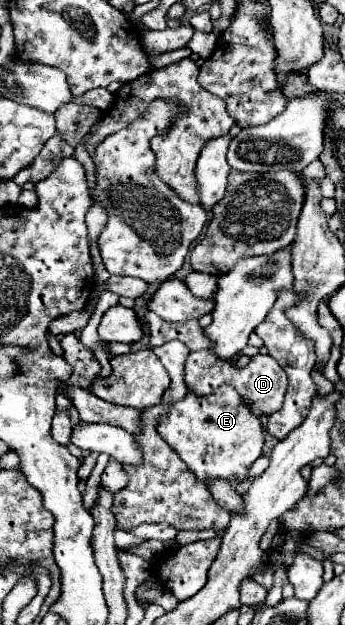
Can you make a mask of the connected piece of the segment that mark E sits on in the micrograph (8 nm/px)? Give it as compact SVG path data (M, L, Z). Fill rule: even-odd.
M221 385L209 395L197 395L193 391L187 391L187 395L181 401L173 403L169 407L169 411L159 417L157 433L167 441L169 447L173 447L173 451L183 459L183 463L201 481L217 479L217 477L223 477L227 481L231 477L235 477L237 481L241 481L247 475L247 469L251 467L251 463L261 457L261 449L263 449L263 441L265 441L265 429L263 429L261 419L251 415L249 407L245 407L239 393L229 385Z

